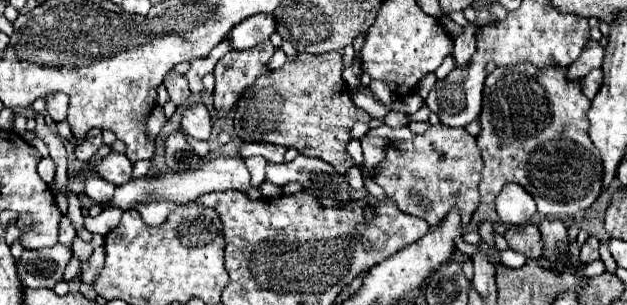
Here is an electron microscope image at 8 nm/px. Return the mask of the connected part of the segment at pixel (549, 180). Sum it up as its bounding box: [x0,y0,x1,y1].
[477,65,603,217]

